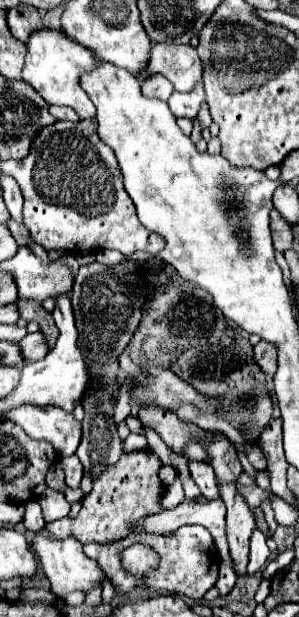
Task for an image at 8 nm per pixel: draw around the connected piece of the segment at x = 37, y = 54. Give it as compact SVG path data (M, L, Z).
M40 29L28 39L28 53L26 53L26 65L24 65L24 81L30 83L46 103L50 105L68 105L72 107L80 119L94 119L96 107L86 95L86 91L80 87L80 77L88 71L94 71L98 67L96 55L70 41L70 37L62 37L62 31L56 29Z

